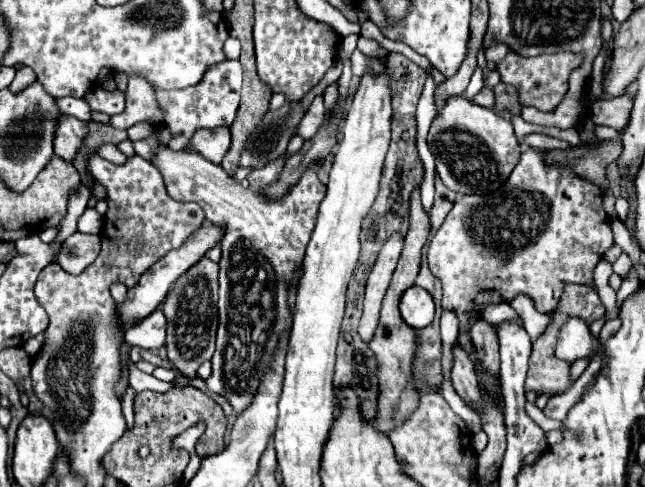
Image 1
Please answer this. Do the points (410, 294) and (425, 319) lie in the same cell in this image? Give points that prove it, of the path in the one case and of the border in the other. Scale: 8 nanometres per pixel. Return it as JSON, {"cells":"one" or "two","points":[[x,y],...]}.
{"cells":"one","points":[[418,306]]}

